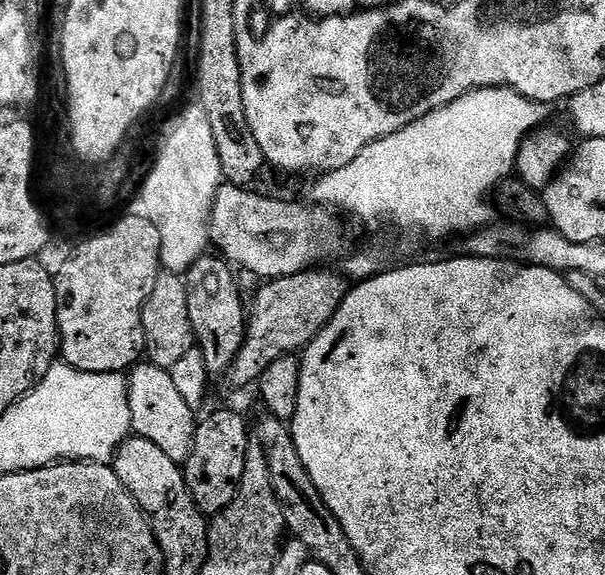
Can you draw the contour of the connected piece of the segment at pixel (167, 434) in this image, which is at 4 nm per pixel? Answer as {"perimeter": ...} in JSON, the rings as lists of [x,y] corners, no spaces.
{"perimeter":[[[142,361],[129,372],[126,380],[128,409],[132,413],[132,431],[137,438],[152,441],[167,457],[179,465],[185,464],[192,453],[196,411],[188,407],[175,388],[169,370],[149,361]]]}

